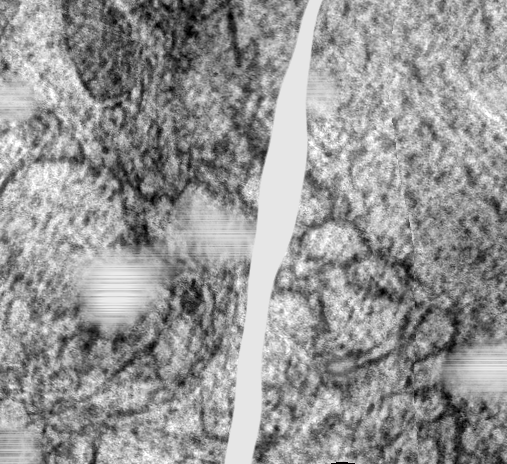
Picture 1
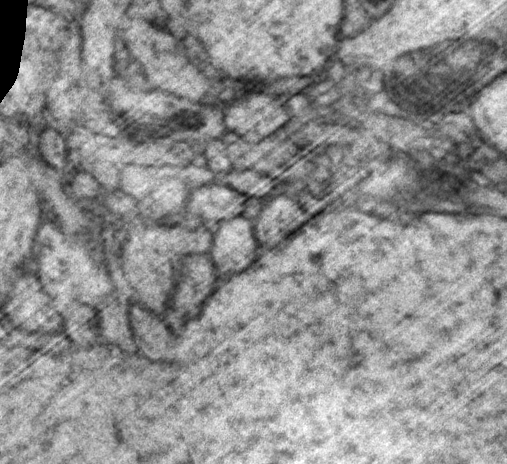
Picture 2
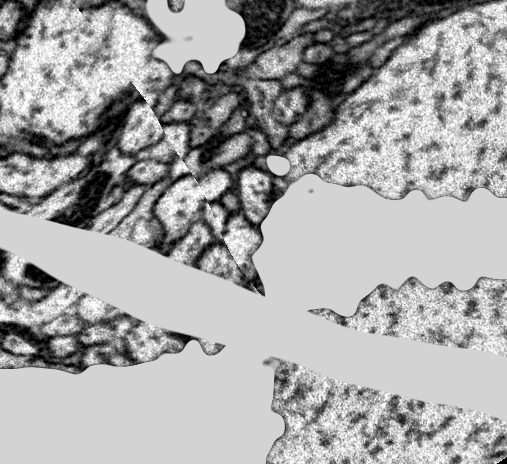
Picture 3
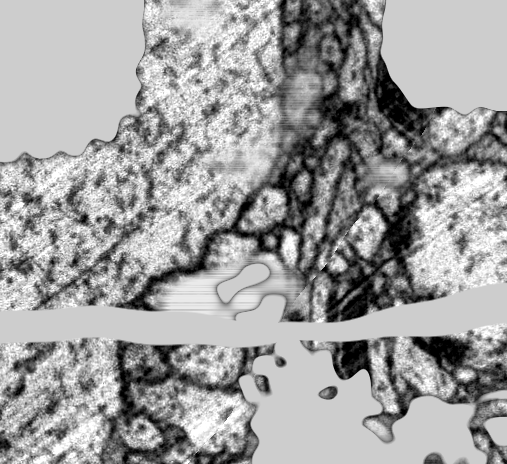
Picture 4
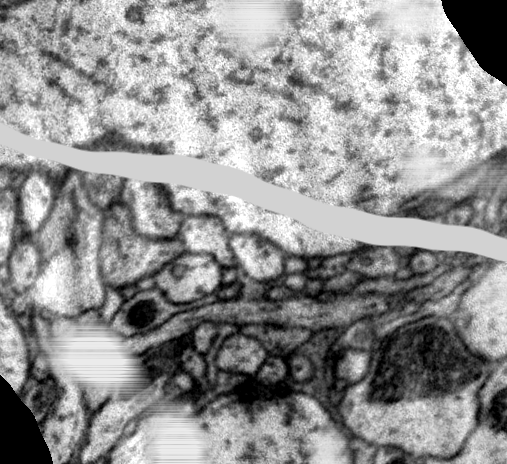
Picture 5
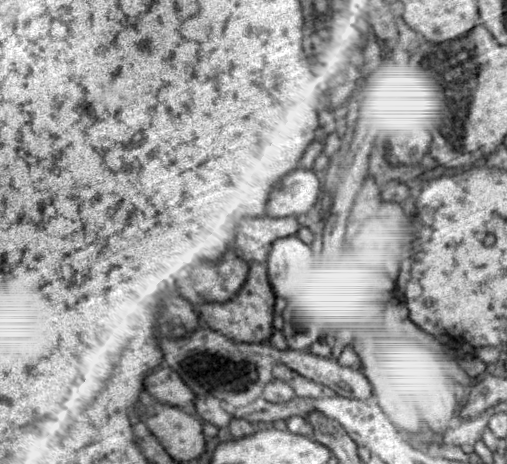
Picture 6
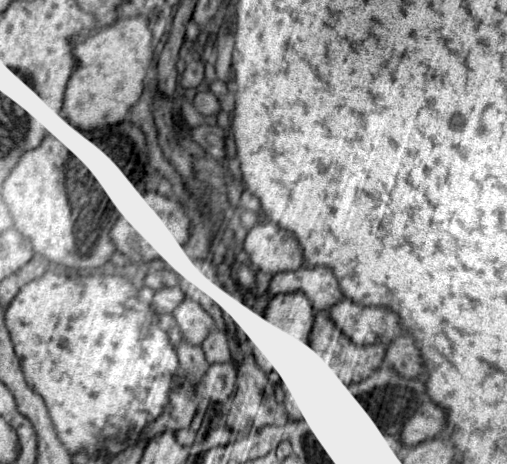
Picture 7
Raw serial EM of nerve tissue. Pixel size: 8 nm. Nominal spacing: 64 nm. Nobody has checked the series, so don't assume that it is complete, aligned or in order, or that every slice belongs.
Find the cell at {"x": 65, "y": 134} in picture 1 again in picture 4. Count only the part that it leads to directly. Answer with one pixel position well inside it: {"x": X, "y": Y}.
{"x": 489, "y": 148}

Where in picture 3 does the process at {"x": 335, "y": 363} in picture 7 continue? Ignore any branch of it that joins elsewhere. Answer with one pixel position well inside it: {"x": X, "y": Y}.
{"x": 154, "y": 345}

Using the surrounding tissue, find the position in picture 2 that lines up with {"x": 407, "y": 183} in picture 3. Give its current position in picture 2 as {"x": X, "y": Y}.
{"x": 405, "y": 314}

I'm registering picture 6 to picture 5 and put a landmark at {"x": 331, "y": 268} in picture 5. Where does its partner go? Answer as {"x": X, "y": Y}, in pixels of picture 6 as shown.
{"x": 325, "y": 127}

